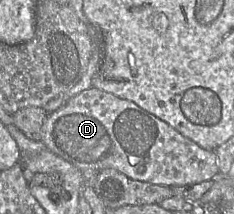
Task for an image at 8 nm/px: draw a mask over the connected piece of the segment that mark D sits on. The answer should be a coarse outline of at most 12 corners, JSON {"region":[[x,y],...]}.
{"region":[[94,87],[41,141],[80,171],[151,184],[214,179],[215,151]]}

